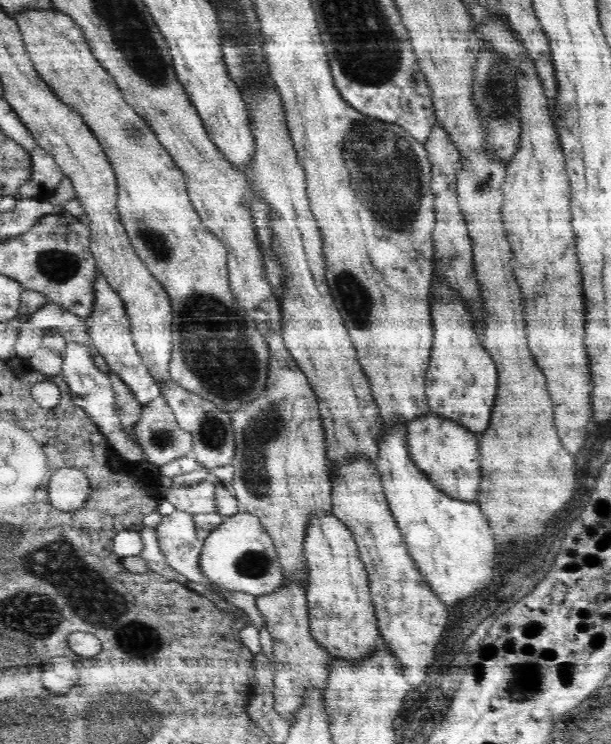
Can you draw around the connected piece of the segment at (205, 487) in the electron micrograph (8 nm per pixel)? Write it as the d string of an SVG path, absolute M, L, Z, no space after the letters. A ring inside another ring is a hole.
M202 480L188 486L172 486L162 491L162 495L178 511L196 514L218 514L215 503L217 481Z

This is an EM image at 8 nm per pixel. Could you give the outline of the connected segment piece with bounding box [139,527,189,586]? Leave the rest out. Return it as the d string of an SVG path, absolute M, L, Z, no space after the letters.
M144 527L139 533L144 542L144 551L141 553L141 557L146 561L148 569L160 574L166 579L178 582L185 586L189 581L183 577L182 574L179 574L168 566L167 559L159 548L156 529Z

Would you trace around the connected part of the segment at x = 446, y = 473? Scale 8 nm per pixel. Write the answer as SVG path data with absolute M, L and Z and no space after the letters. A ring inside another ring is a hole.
M432 411L418 415L407 424L406 446L412 461L424 474L434 488L444 491L454 499L474 502L478 499L478 490L482 475L480 474L480 445L478 434L466 427L442 417Z

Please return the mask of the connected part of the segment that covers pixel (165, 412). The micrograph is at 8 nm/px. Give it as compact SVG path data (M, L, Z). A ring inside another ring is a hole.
M160 395L141 405L141 415L133 426L133 436L145 454L145 460L156 465L165 465L186 456L193 449L193 436L182 430L168 401Z

